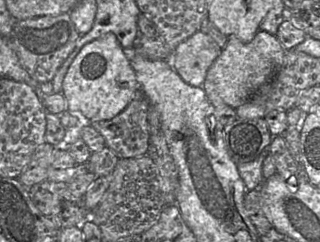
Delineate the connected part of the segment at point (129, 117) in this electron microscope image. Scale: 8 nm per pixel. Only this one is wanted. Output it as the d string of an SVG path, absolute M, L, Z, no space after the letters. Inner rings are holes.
M140 89L132 101L114 118L91 121L109 148L119 159L136 158L147 154L149 145L150 105Z

